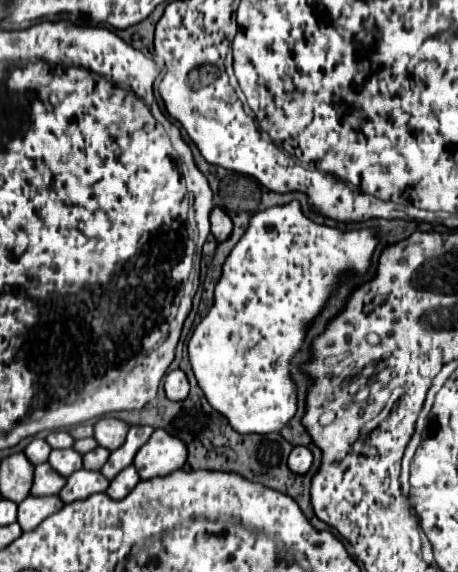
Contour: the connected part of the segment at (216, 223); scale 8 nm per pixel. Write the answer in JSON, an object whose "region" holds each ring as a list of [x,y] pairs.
{"region":[[[213,207],[211,211],[211,233],[215,235],[217,241],[223,241],[231,235],[231,229],[233,229],[233,223],[229,219],[229,215],[221,209],[221,207]]]}

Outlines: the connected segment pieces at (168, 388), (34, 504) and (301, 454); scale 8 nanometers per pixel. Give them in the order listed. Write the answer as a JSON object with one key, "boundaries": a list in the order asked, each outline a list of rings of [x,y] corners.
{"boundaries":[[[[175,369],[165,377],[165,393],[171,401],[181,401],[187,397],[189,381],[181,369]]],[[[29,495],[19,503],[17,523],[21,525],[23,531],[33,531],[43,519],[57,513],[61,507],[63,507],[63,501],[57,495],[53,495],[53,497],[33,497],[33,495]]],[[[293,447],[289,455],[289,469],[293,473],[307,473],[313,465],[313,453],[307,447]]]]}

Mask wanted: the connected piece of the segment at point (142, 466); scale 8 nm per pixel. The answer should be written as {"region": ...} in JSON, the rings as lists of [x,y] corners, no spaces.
{"region":[[[155,429],[149,441],[137,451],[133,465],[141,479],[151,479],[165,477],[181,469],[185,459],[187,459],[185,443],[163,429]]]}

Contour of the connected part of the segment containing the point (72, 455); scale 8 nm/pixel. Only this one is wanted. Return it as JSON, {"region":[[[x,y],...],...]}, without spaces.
{"region":[[[53,449],[47,461],[63,477],[69,477],[73,471],[83,467],[83,459],[75,449]]]}

